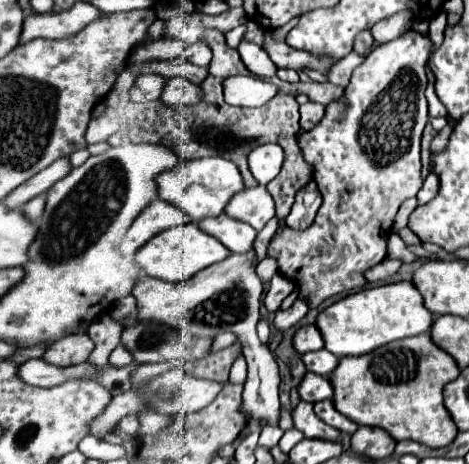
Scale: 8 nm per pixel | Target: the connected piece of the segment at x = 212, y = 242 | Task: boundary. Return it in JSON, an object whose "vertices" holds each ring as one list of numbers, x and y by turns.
{"vertices":[[186,223,168,231,158,233,156,237,152,237,144,247,140,247,136,251,136,263,150,275,162,281,188,281,192,279,198,271,226,259,230,255,230,251,212,235,204,233,198,225,194,223]]}

